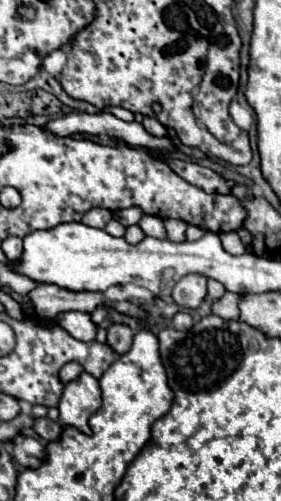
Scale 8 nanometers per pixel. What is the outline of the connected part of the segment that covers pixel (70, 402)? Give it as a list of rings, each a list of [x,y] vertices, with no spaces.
[[[80,373],[78,379],[64,385],[62,399],[58,403],[60,411],[60,425],[64,427],[76,427],[78,431],[92,435],[92,429],[88,425],[90,415],[100,407],[100,385],[98,379],[94,379],[90,373]]]

